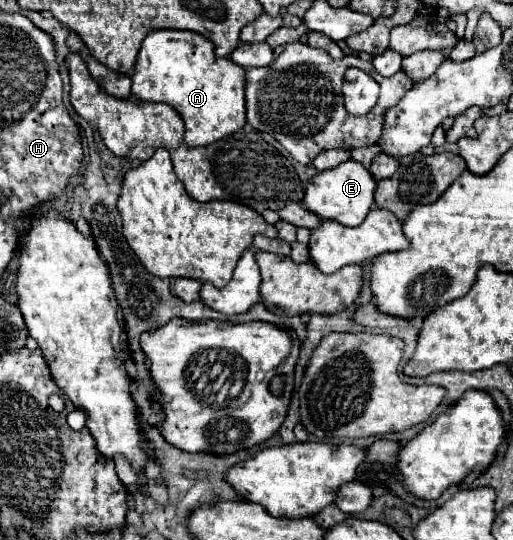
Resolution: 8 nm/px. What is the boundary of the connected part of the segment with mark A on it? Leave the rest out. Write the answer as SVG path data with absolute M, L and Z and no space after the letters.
M151 31L137 53L131 93L141 101L167 103L173 107L185 121L185 143L189 147L209 145L247 123L245 69L269 65L273 61L273 49L267 43L239 43L231 59L217 57L213 43L193 31Z

